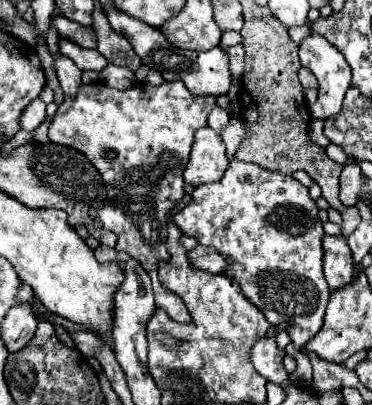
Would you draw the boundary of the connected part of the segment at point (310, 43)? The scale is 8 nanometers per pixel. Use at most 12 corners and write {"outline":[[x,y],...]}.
{"outline":[[318,33],[300,43],[300,63],[320,83],[314,119],[342,107],[350,65]]}

